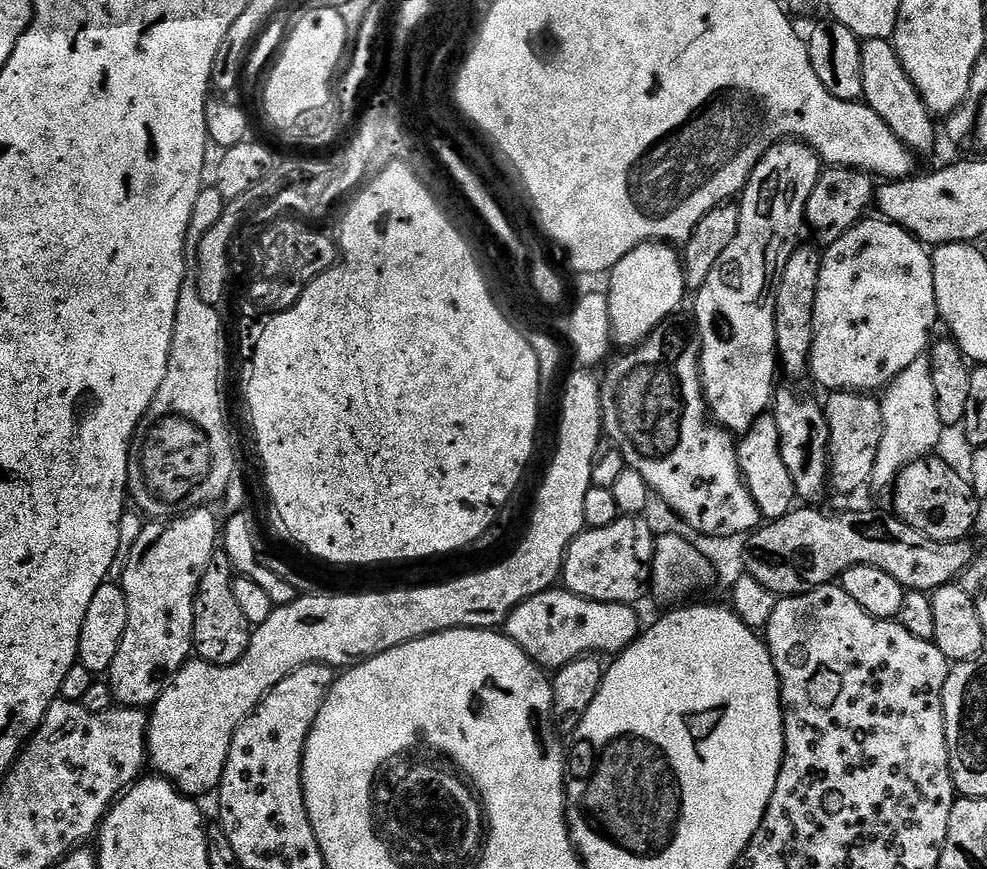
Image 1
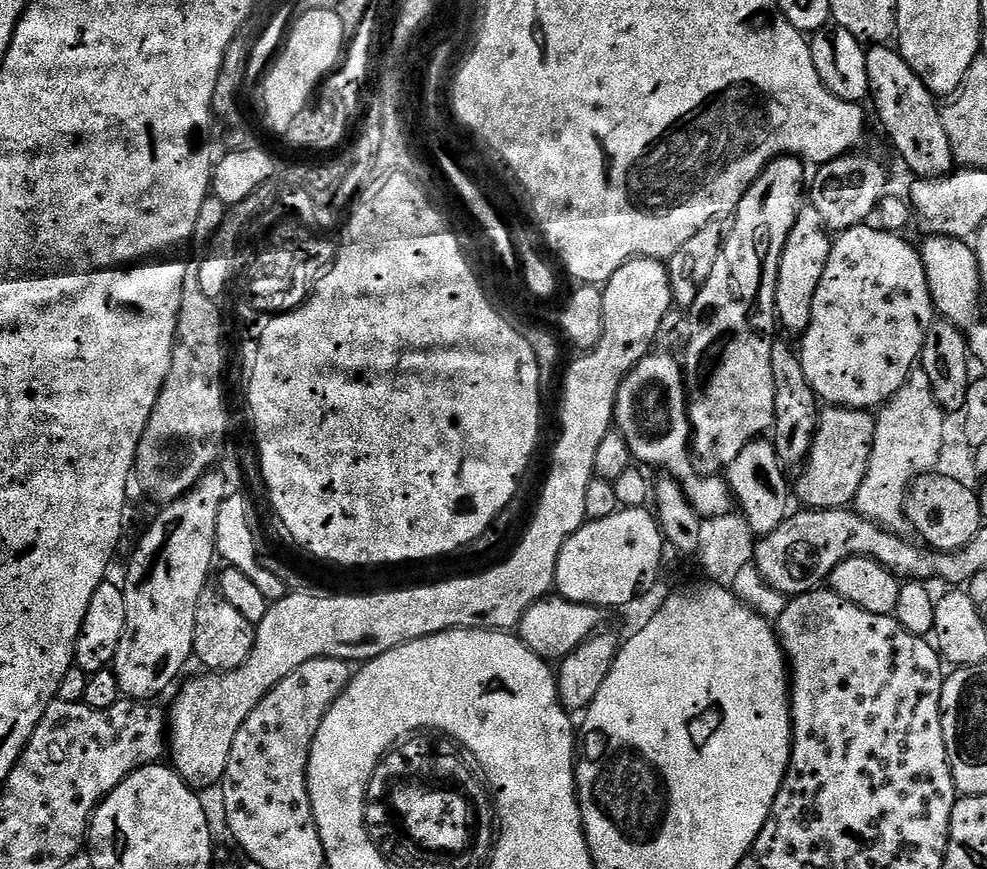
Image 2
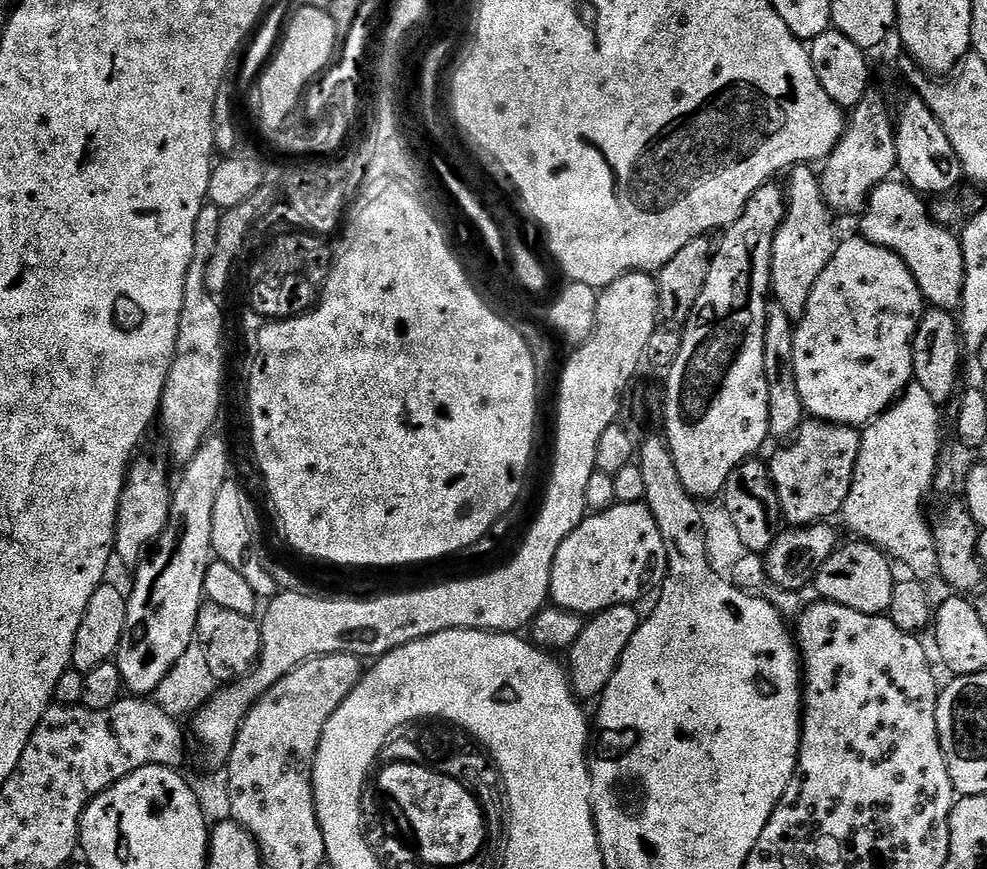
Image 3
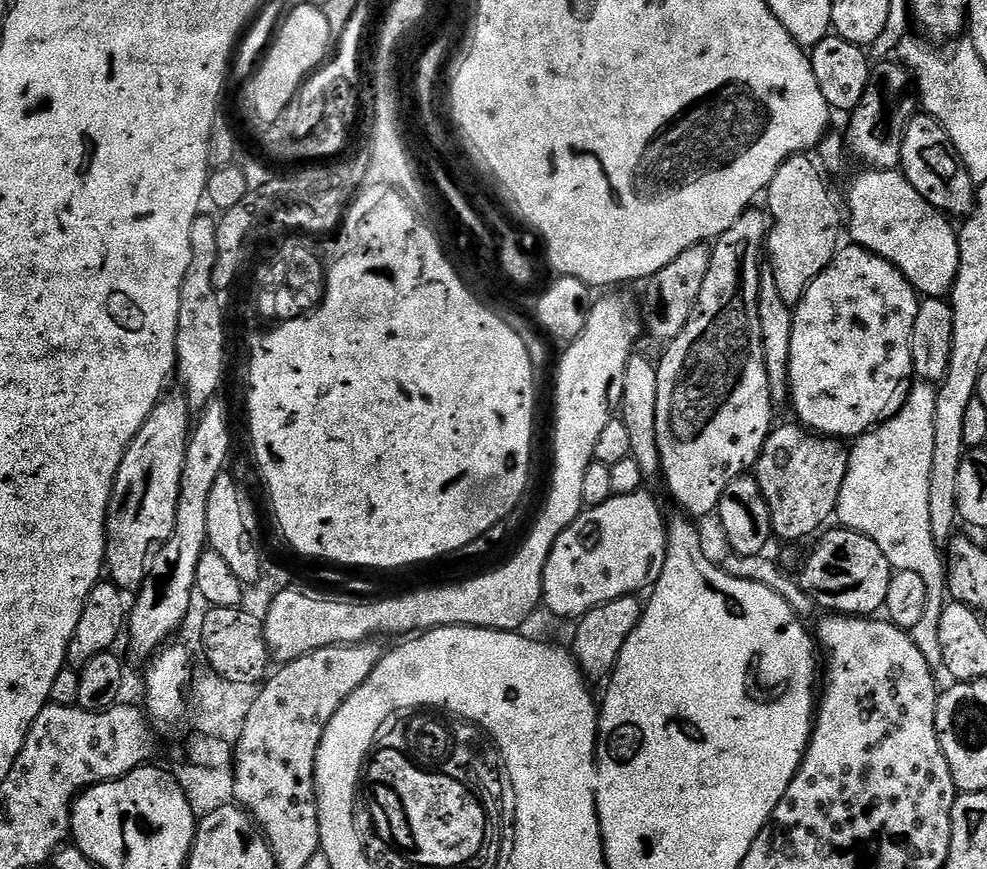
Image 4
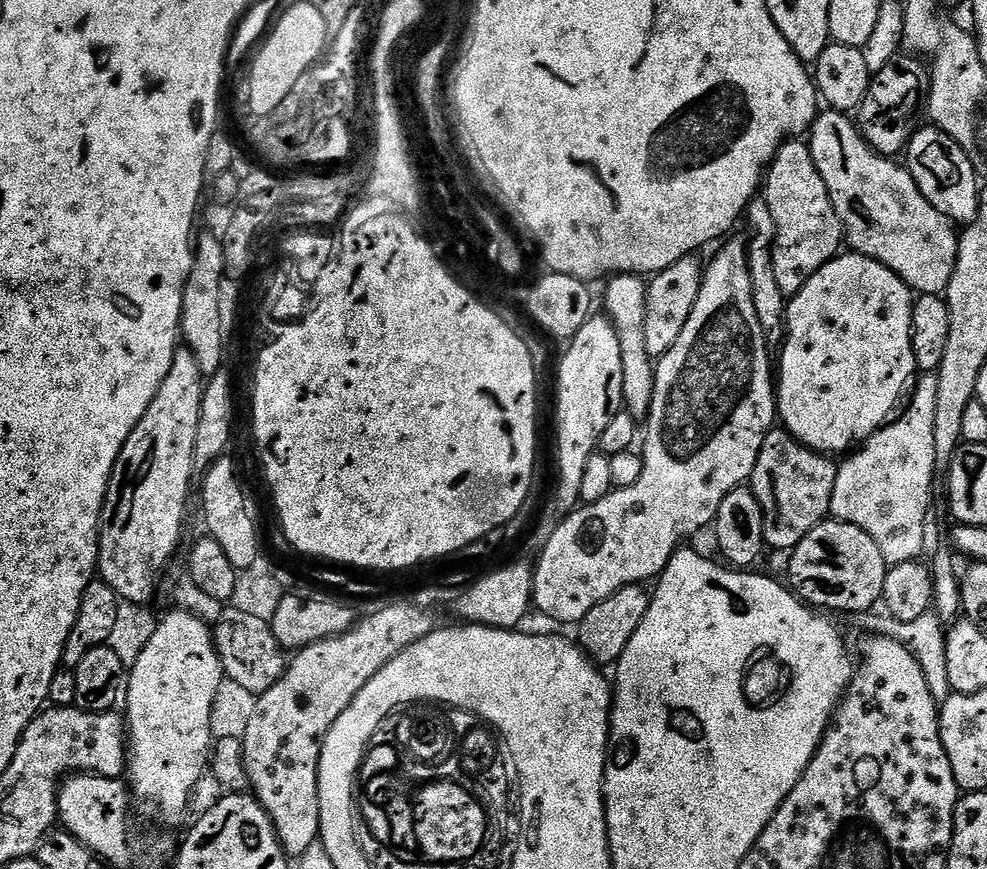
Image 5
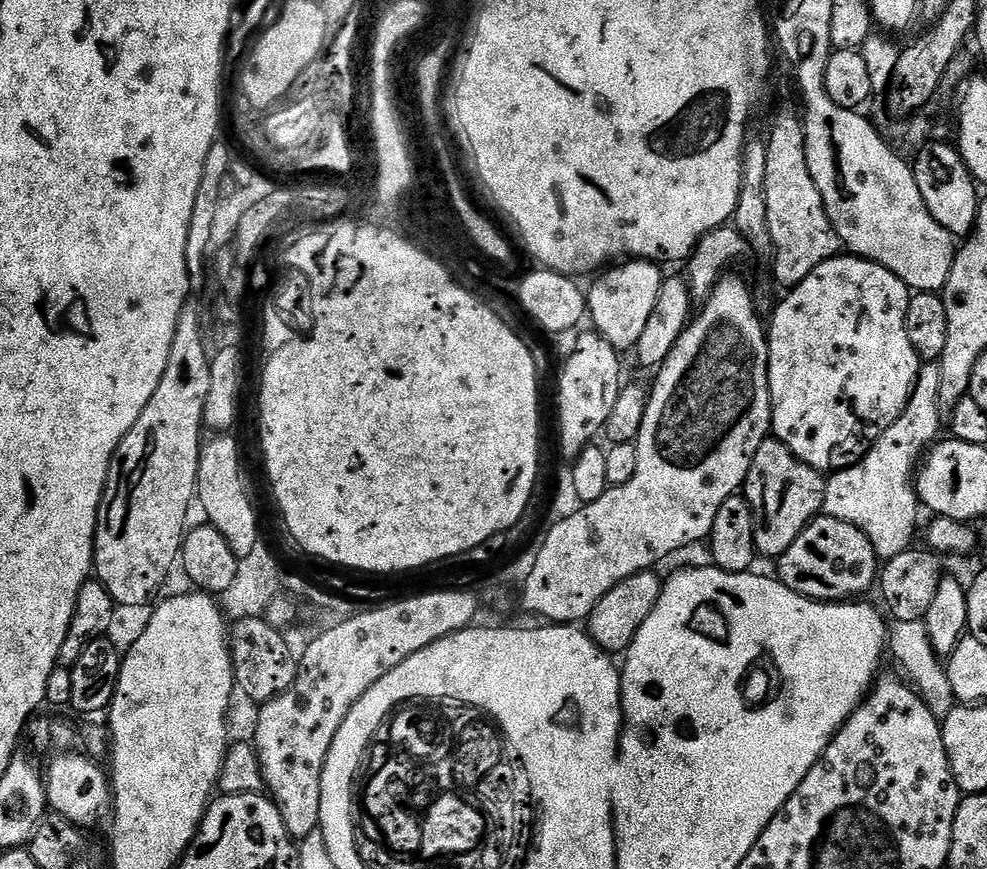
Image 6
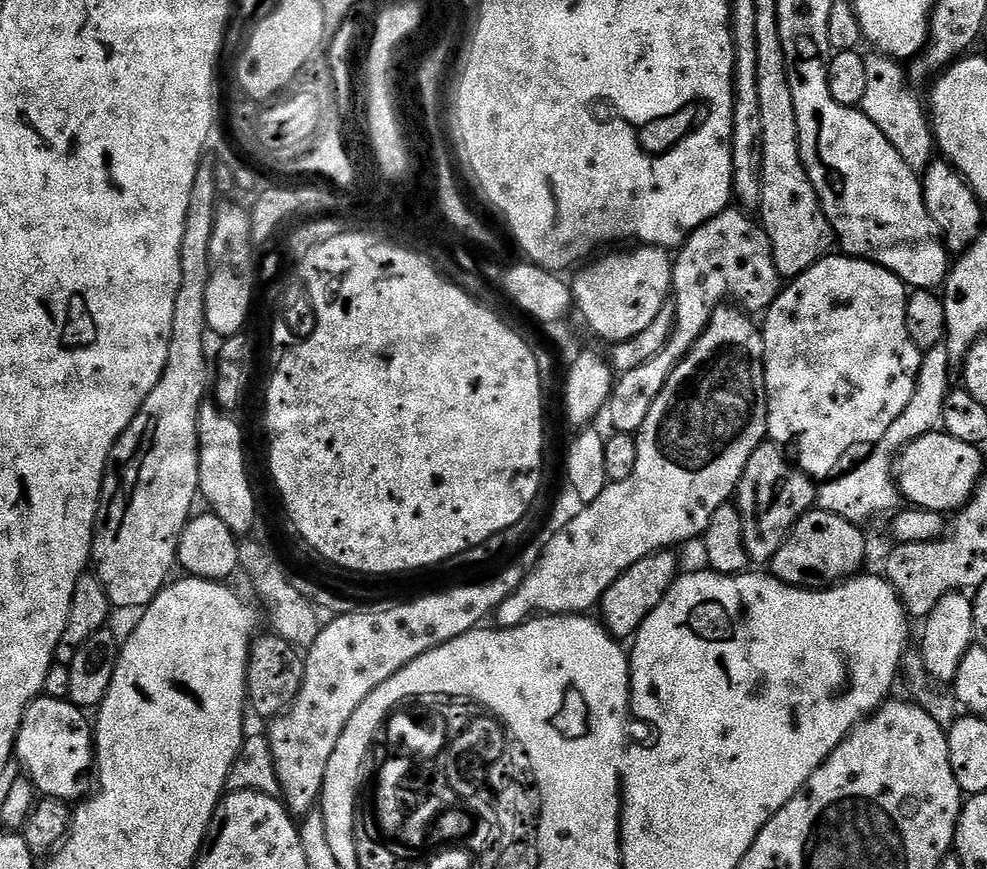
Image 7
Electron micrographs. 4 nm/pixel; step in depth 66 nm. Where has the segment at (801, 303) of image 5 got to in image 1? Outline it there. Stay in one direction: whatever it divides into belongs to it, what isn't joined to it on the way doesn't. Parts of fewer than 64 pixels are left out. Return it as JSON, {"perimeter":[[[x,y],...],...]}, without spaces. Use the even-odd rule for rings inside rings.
{"perimeter":[[[883,218],[875,219],[861,220],[822,252],[810,376],[832,392],[871,393],[876,390],[872,388],[887,388],[910,362],[929,351],[932,327],[938,324],[932,252],[902,226]]]}

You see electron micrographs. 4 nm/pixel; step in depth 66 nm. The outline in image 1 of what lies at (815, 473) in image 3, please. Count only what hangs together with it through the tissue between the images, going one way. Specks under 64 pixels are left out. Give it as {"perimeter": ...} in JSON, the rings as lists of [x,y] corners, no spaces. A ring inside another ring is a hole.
{"perimeter":[[[832,392],[829,397],[823,410],[830,426],[830,488],[848,496],[871,481],[878,446],[882,446],[882,406],[875,395],[867,392]]]}

